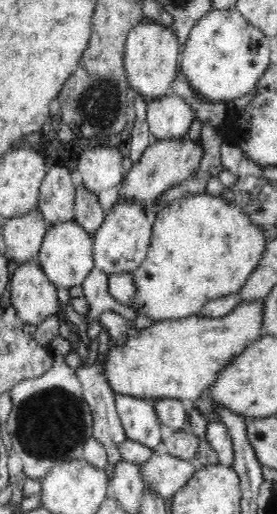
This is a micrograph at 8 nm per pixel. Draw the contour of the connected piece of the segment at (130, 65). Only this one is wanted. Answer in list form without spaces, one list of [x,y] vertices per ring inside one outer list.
[[[144,18],[136,27],[130,29],[125,41],[123,67],[128,86],[143,97],[161,97],[171,93],[171,83],[179,77],[176,71],[179,65],[181,48],[174,28],[159,24],[159,21]]]

